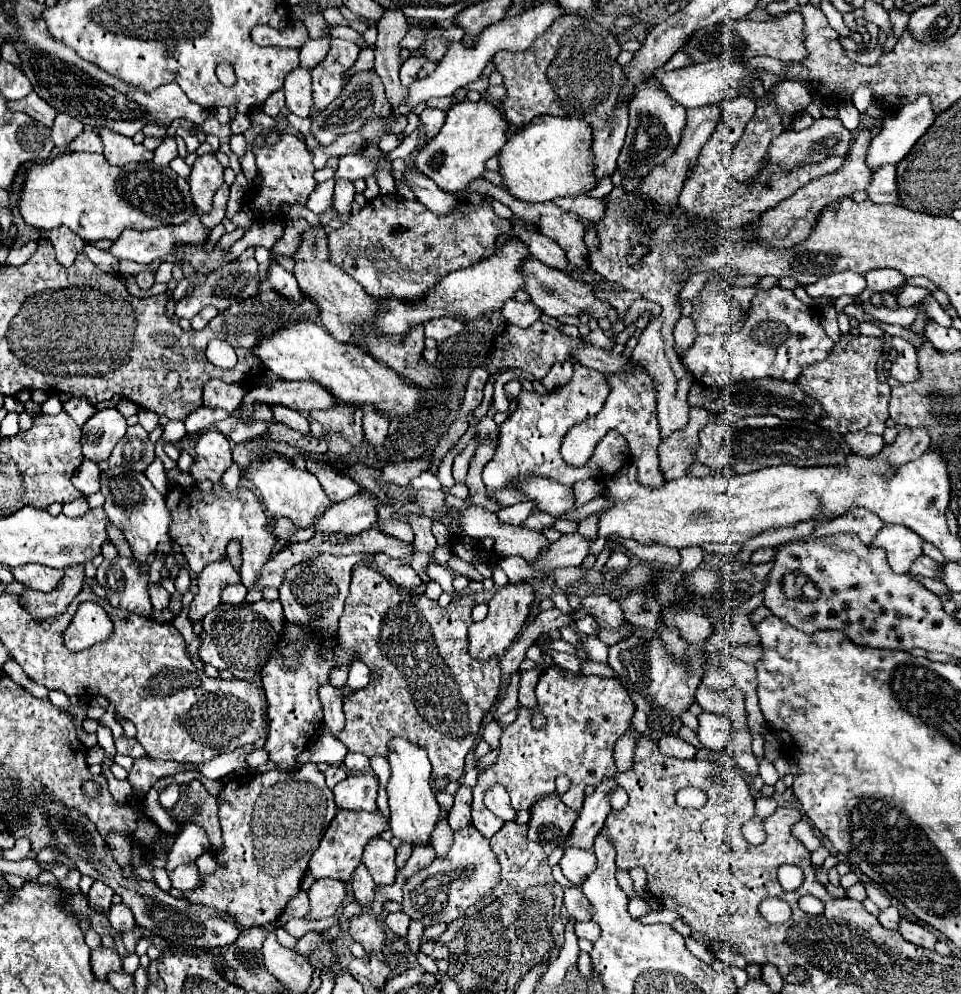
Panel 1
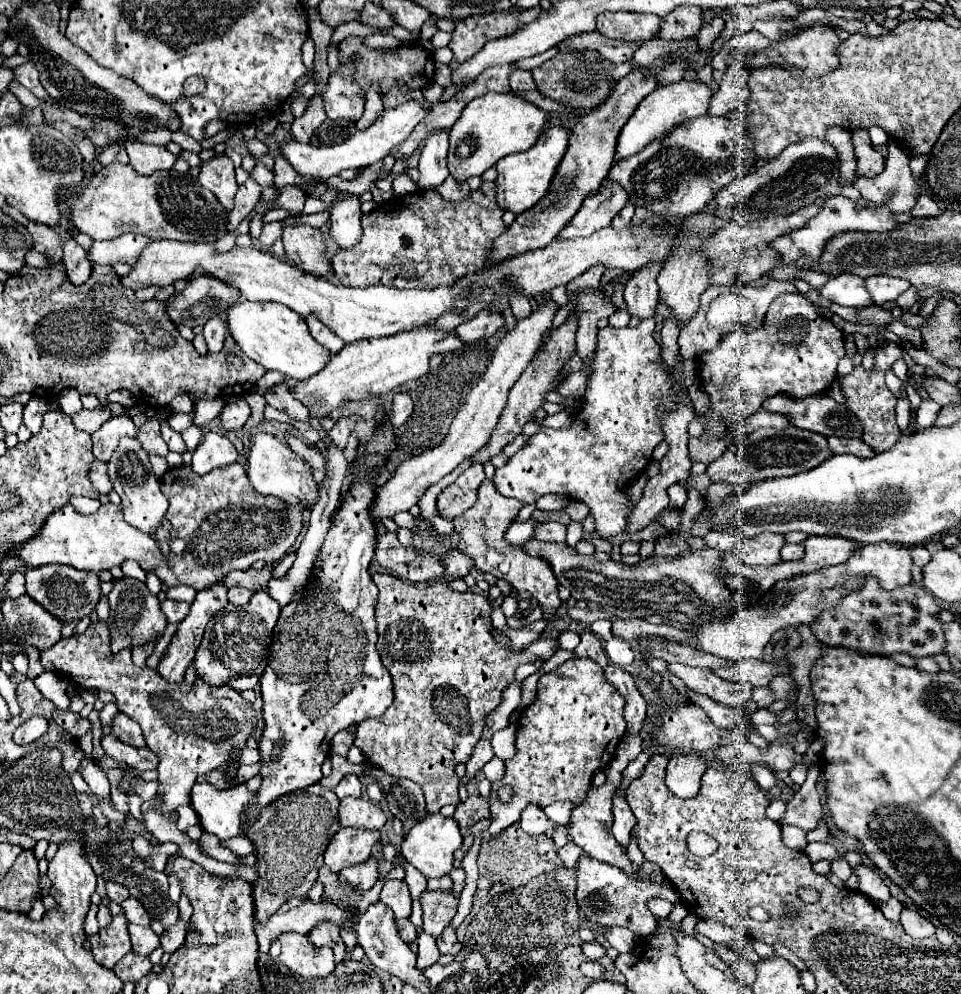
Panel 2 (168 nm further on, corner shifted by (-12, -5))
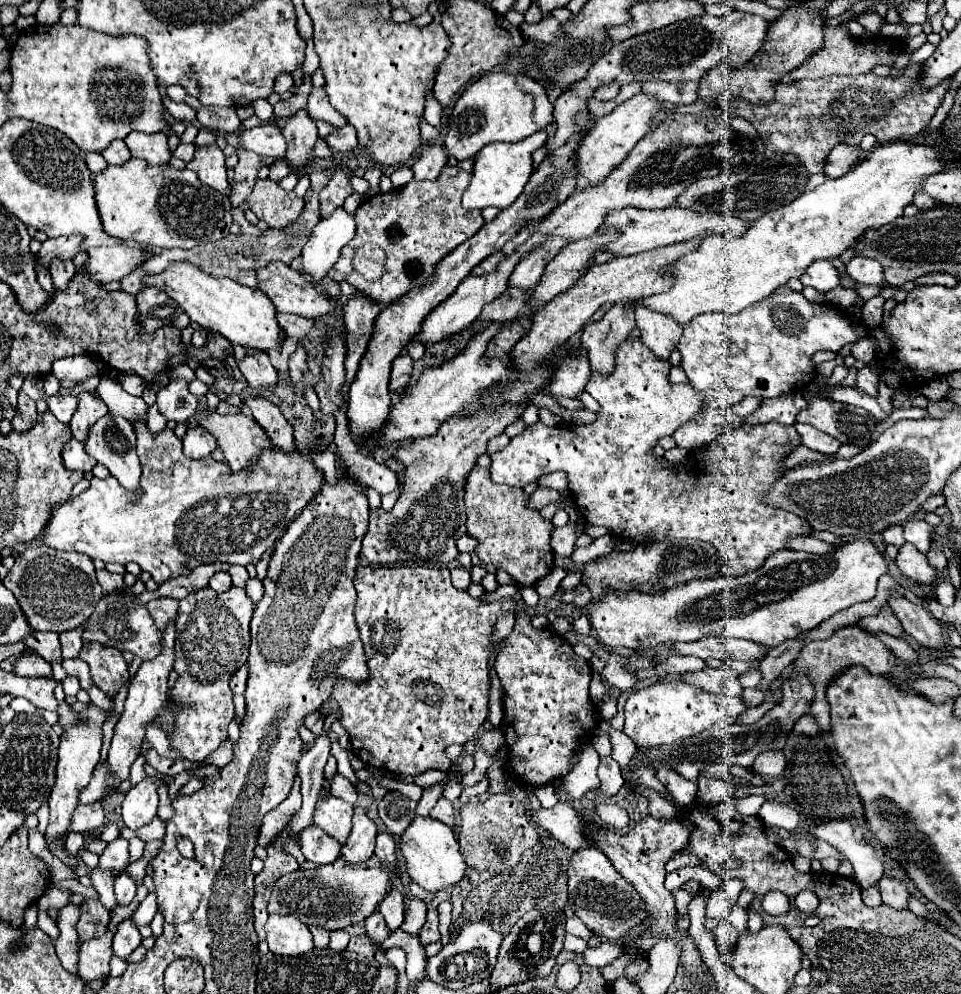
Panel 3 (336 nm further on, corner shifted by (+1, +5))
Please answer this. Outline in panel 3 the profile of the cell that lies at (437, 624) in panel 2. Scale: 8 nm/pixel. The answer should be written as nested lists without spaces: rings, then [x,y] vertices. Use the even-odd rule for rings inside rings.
[[[399,563],[392,566],[380,567],[358,567],[356,569],[356,591],[358,591],[358,601],[356,601],[356,621],[360,629],[360,637],[366,649],[368,657],[368,669],[370,669],[370,681],[366,685],[350,685],[348,681],[340,681],[334,691],[332,699],[338,701],[340,705],[340,721],[346,733],[350,735],[352,743],[352,753],[360,757],[366,765],[374,769],[384,769],[384,771],[394,771],[394,773],[406,773],[406,775],[420,775],[428,769],[438,769],[438,771],[448,771],[452,767],[452,761],[444,757],[444,747],[450,743],[466,743],[478,733],[478,727],[486,721],[488,717],[488,689],[490,689],[490,659],[496,655],[496,647],[492,643],[492,631],[504,613],[514,613],[518,603],[516,599],[500,599],[494,603],[482,603],[478,599],[472,599],[466,591],[458,591],[450,583],[450,571],[444,567],[433,567],[427,565],[416,565],[416,563]]]

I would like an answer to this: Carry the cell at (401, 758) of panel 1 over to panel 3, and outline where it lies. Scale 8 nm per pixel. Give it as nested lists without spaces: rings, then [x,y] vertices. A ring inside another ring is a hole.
[[[416,817],[402,833],[398,849],[406,859],[406,873],[410,875],[410,879],[430,893],[436,893],[446,885],[456,885],[464,875],[466,865],[458,851],[458,841],[454,837],[454,831],[432,817]]]

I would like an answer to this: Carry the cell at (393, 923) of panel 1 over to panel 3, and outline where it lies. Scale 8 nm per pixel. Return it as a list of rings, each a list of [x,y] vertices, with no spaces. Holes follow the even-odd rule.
[[[374,911],[374,913],[366,919],[366,933],[368,933],[374,941],[382,943],[382,941],[392,933],[392,931],[386,927],[384,917],[382,917],[378,911]]]

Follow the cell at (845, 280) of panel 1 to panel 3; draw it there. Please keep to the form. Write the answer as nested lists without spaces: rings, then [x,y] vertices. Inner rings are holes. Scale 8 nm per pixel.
[[[814,261],[810,269],[806,269],[806,273],[800,277],[800,281],[818,289],[820,293],[828,293],[840,285],[840,273],[832,261]]]

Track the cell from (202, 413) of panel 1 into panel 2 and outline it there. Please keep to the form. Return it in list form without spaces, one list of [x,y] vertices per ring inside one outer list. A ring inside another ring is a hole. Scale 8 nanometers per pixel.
[[[239,397],[233,403],[227,403],[223,407],[223,411],[221,411],[221,425],[227,431],[237,431],[237,429],[241,429],[245,425],[249,415],[251,415],[251,409],[249,409],[247,401],[243,397]]]

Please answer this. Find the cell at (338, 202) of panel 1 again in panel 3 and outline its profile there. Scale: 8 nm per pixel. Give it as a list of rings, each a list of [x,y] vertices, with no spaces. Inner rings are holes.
[[[338,207],[330,217],[322,219],[314,227],[314,233],[302,249],[302,271],[312,281],[320,281],[328,273],[328,269],[338,261],[340,249],[348,245],[354,235],[354,219],[344,211],[344,207]]]

